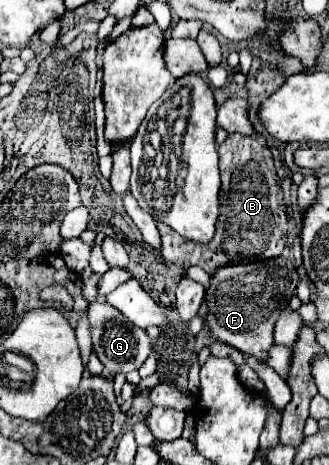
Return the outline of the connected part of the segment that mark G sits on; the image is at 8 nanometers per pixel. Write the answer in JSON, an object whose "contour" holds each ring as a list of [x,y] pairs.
{"contour":[[[104,300],[92,302],[88,306],[88,322],[90,322],[90,332],[92,332],[92,352],[98,356],[98,360],[104,364],[104,368],[110,374],[116,376],[116,374],[128,374],[132,370],[138,370],[150,356],[152,342],[146,330],[122,318],[122,312],[114,310],[114,306],[108,306],[108,302]]]}

